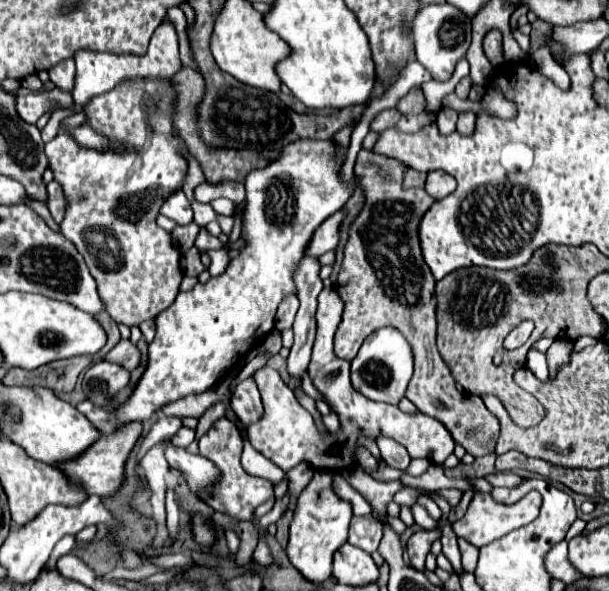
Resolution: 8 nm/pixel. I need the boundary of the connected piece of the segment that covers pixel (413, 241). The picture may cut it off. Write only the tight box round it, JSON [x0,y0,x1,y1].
[333,149,499,457]

